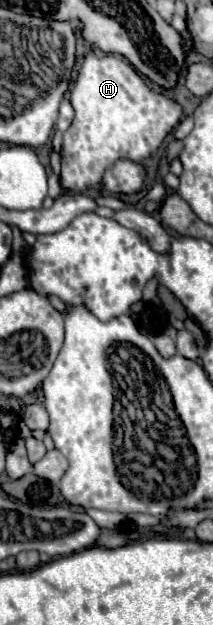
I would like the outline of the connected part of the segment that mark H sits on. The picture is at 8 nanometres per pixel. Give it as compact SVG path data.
M86 53L70 91L70 103L76 115L64 133L60 183L74 193L98 187L104 169L116 159L140 163L150 157L182 117L182 107L164 95L150 91L144 79L120 55Z

